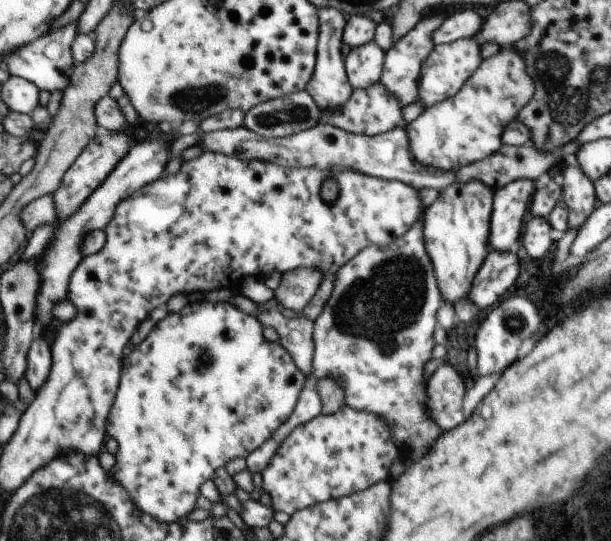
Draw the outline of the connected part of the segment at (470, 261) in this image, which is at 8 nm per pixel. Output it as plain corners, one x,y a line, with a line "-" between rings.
458,180
442,188
434,206
425,208
426,242
430,242
430,254
434,254
433,266
438,266
438,287
446,302
453,306
469,297
473,282
491,252
489,238
495,197
496,191
480,180

